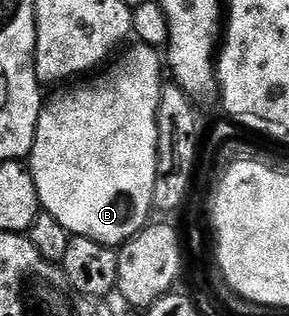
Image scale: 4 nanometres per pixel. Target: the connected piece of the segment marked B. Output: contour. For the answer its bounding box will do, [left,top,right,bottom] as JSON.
[30,44,166,248]

